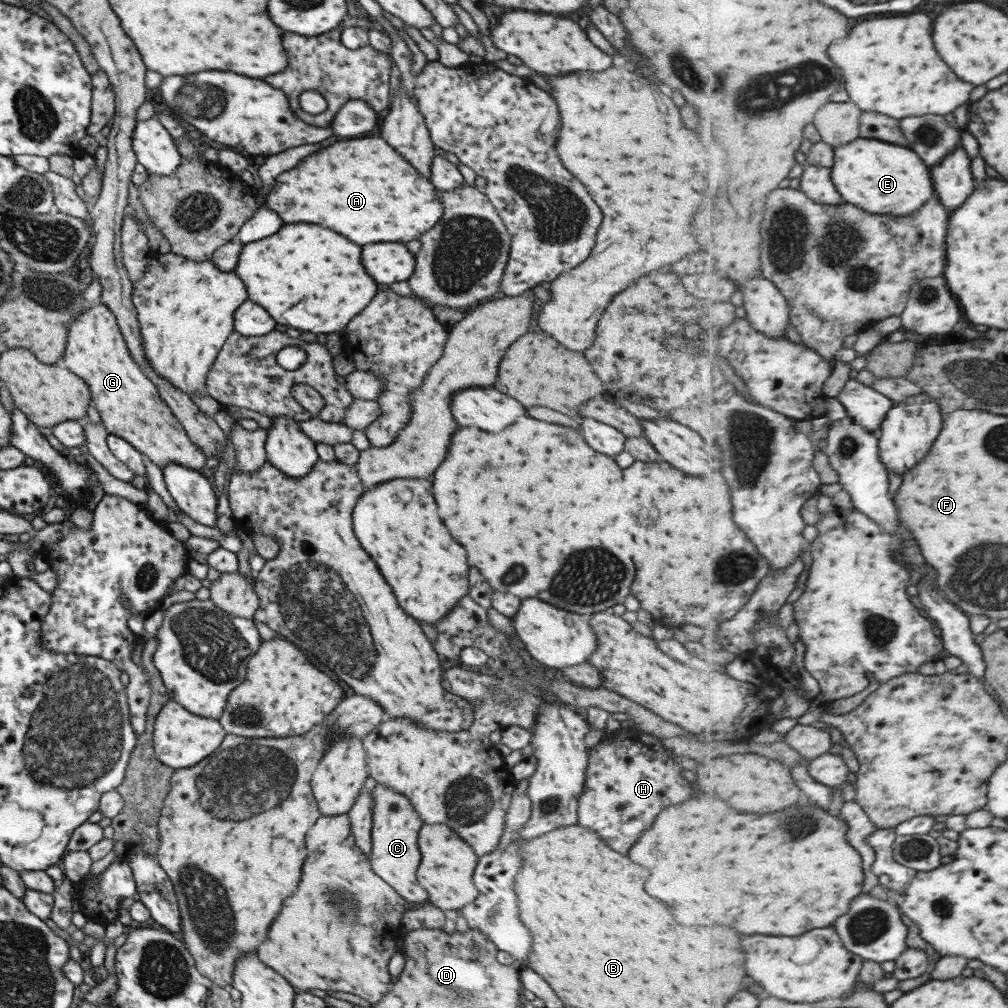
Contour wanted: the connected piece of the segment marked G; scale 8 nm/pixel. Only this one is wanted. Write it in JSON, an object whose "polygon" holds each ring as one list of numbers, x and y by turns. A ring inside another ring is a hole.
{"polygon":[[105,304,76,316,67,330,66,348,61,358,70,372,88,384,92,404,109,434,126,439,162,470,172,463,197,471,204,468,207,459,204,451,190,440,154,383,132,358,116,316]]}

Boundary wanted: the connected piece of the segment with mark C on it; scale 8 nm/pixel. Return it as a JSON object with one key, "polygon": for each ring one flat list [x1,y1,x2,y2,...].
{"polygon":[[375,783,372,790,372,828,373,854,369,860,371,869,385,880,410,906,419,906,428,900,428,893,417,881,416,871,421,861,418,835,423,820,411,805,410,799,396,790,390,790,382,783]]}

